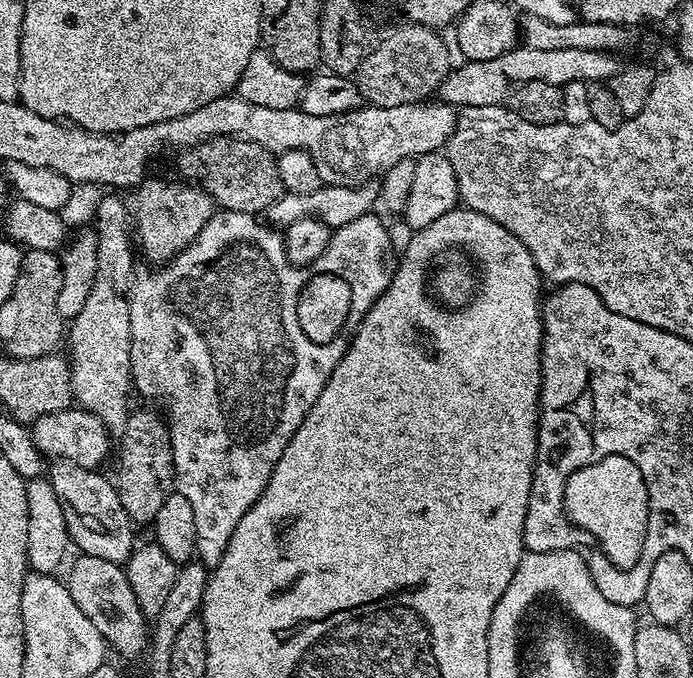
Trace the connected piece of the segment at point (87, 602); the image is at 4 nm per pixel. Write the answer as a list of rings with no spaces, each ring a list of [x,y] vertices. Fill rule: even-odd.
[[[83,554],[77,557],[68,576],[66,575],[70,598],[74,598],[78,610],[82,610],[82,614],[86,614],[90,622],[94,622],[98,634],[102,634],[111,649],[113,647],[126,658],[134,658],[139,653],[141,655],[147,647],[150,628],[143,610],[138,606],[138,598],[134,598],[134,590],[130,590],[124,568],[114,562],[106,562],[106,558]]]

